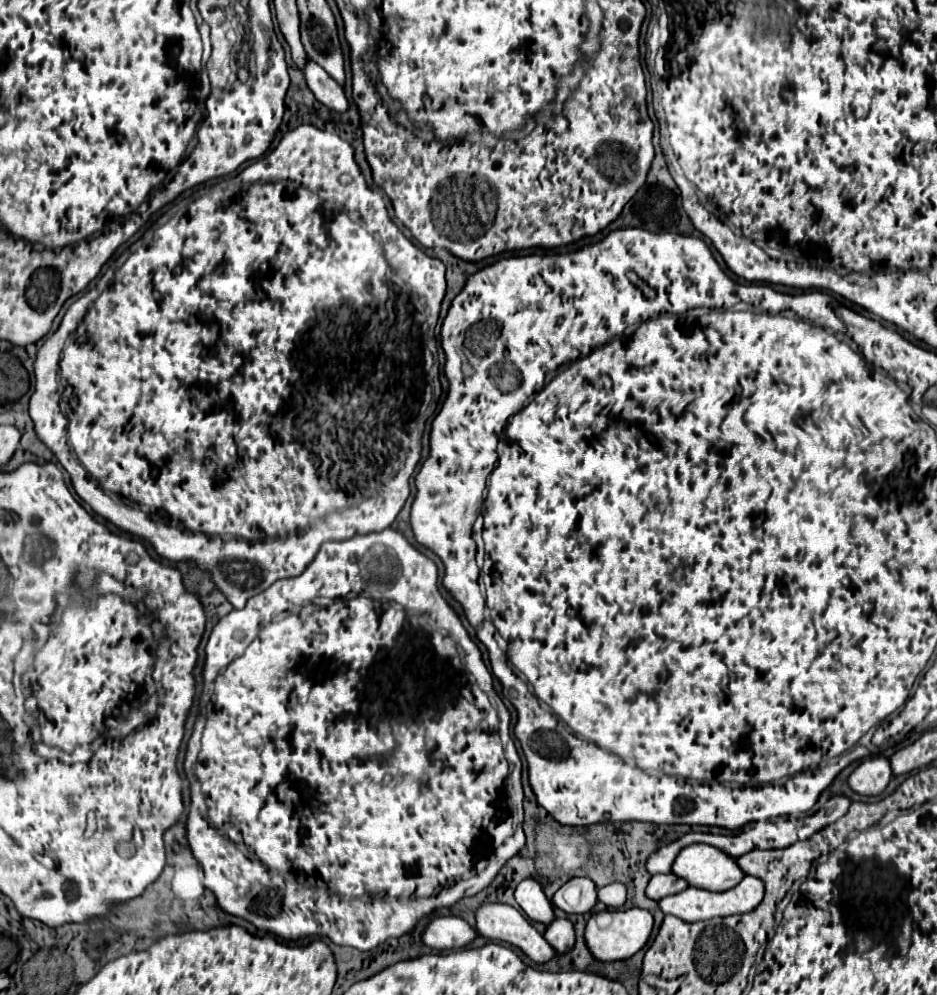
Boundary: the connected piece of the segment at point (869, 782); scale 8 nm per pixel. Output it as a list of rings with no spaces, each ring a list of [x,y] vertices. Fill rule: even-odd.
[[[868,757],[852,771],[852,775],[848,777],[848,785],[858,795],[876,797],[886,789],[890,779],[890,761],[886,757]]]

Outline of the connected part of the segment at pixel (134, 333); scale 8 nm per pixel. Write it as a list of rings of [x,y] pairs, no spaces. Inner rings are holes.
[[[300,125],[292,131],[288,131],[272,153],[254,161],[240,175],[236,175],[232,179],[222,179],[214,185],[206,185],[204,191],[206,193],[202,197],[194,199],[192,203],[188,199],[174,203],[170,207],[170,211],[154,225],[154,235],[152,235],[152,227],[150,227],[150,231],[136,243],[136,251],[132,251],[132,255],[126,259],[126,263],[114,271],[114,277],[110,279],[108,287],[100,293],[100,297],[98,297],[99,290],[95,287],[84,293],[79,300],[74,301],[69,307],[58,331],[54,335],[50,335],[48,341],[38,349],[38,359],[34,365],[34,371],[36,371],[34,373],[35,391],[30,398],[28,411],[32,421],[34,421],[34,429],[36,429],[38,437],[42,439],[44,445],[48,445],[52,449],[56,459],[68,471],[76,493],[80,495],[80,499],[84,499],[92,507],[94,513],[98,513],[100,517],[108,519],[116,527],[120,527],[120,529],[124,529],[136,537],[148,539],[152,543],[152,547],[156,549],[156,553],[168,561],[174,561],[174,563],[176,561],[194,561],[198,567],[210,571],[214,577],[214,583],[228,597],[228,601],[236,609],[242,609],[250,597],[266,591],[274,581],[300,575],[306,569],[306,565],[316,557],[316,553],[324,541],[350,539],[356,533],[384,531],[394,523],[396,515],[400,513],[404,501],[410,495],[410,485],[408,485],[410,475],[412,475],[416,463],[420,461],[420,451],[422,451],[420,441],[422,441],[426,419],[436,413],[436,407],[438,407],[436,403],[438,403],[438,397],[442,393],[440,381],[432,379],[434,351],[436,351],[434,329],[432,328],[438,321],[444,298],[444,289],[446,289],[444,271],[446,271],[446,267],[440,259],[426,255],[410,239],[404,239],[402,231],[390,221],[382,193],[378,193],[378,189],[370,189],[366,185],[366,181],[364,181],[364,177],[362,177],[362,173],[354,161],[354,149],[350,147],[350,143],[340,139],[336,133],[328,133],[328,131],[322,131],[322,129],[312,127],[312,125]]]

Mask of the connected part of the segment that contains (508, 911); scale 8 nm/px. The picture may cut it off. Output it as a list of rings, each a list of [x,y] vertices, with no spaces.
[[[504,903],[480,905],[476,909],[476,931],[492,941],[504,941],[518,947],[534,963],[546,963],[556,955],[528,919]]]

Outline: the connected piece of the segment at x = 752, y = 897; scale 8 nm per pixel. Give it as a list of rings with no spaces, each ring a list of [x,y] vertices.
[[[744,877],[736,887],[724,891],[724,893],[708,893],[706,889],[696,889],[696,887],[688,887],[678,895],[672,897],[664,897],[658,907],[664,915],[674,915],[686,923],[696,923],[696,921],[706,921],[706,919],[714,919],[714,917],[728,917],[728,915],[740,915],[740,913],[748,913],[752,909],[756,909],[756,905],[762,901],[764,897],[764,883],[756,877]]]

